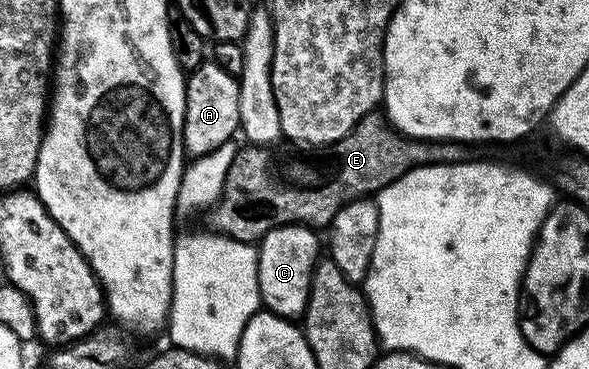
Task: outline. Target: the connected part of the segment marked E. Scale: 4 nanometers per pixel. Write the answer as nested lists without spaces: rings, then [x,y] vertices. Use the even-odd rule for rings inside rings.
[[[381,112],[364,114],[362,118],[356,119],[355,125],[357,127],[350,134],[345,134],[342,138],[340,135],[330,146],[306,149],[301,162],[293,154],[272,154],[273,150],[268,145],[242,145],[237,151],[235,169],[231,176],[225,179],[225,188],[212,207],[212,229],[236,241],[257,244],[265,234],[280,226],[301,224],[312,228],[325,228],[330,225],[336,213],[349,202],[376,195],[378,190],[390,186],[416,166],[438,162],[464,162],[467,158],[466,147],[462,143],[444,140],[428,142],[397,133]]]

